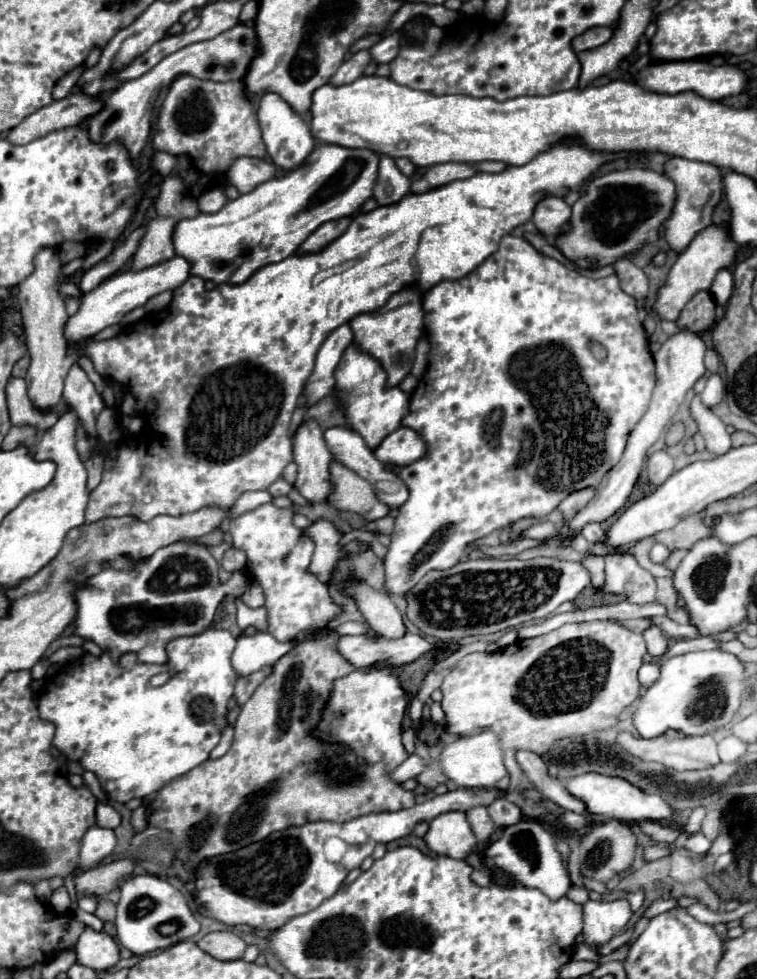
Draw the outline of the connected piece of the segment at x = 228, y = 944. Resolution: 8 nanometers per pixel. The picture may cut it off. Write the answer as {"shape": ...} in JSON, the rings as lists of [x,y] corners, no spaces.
{"shape":[[[211,932],[207,936],[203,936],[197,946],[207,952],[209,956],[213,956],[215,960],[241,960],[243,952],[247,948],[247,944],[243,942],[243,938],[231,934],[231,932]]]}

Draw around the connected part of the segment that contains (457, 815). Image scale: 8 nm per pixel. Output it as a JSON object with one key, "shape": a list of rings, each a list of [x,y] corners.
{"shape":[[[445,812],[433,818],[429,822],[429,832],[423,840],[427,842],[431,852],[461,860],[485,848],[485,844],[481,844],[473,836],[465,812]]]}

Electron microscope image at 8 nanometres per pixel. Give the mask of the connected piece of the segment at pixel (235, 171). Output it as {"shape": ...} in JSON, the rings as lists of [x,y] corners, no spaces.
{"shape":[[[235,158],[229,170],[225,172],[227,184],[235,186],[241,194],[251,192],[257,184],[263,184],[275,176],[275,166],[261,158]]]}

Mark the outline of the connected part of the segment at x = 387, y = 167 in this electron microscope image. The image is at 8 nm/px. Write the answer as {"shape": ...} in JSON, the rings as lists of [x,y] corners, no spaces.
{"shape":[[[379,154],[379,172],[377,172],[377,184],[373,190],[377,204],[385,206],[401,200],[409,192],[409,186],[411,186],[411,180],[397,170],[393,158]]]}

